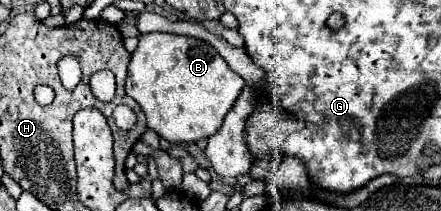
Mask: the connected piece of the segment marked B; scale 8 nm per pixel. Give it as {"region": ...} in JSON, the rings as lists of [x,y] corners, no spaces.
{"region":[[[172,33],[140,35],[126,77],[126,95],[142,107],[148,127],[170,143],[196,143],[212,137],[244,87],[246,81],[228,67],[212,45]]]}

